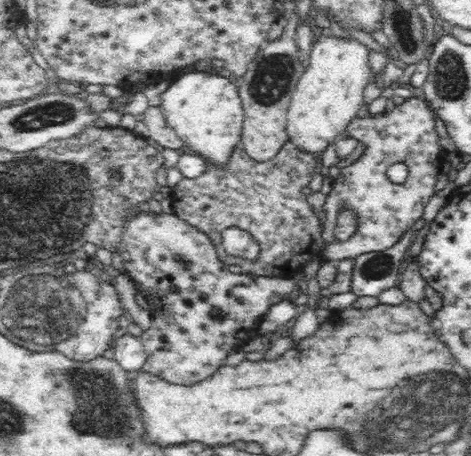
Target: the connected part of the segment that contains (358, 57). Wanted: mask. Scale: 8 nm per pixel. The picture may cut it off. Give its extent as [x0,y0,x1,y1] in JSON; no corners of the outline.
[286,40,371,156]

